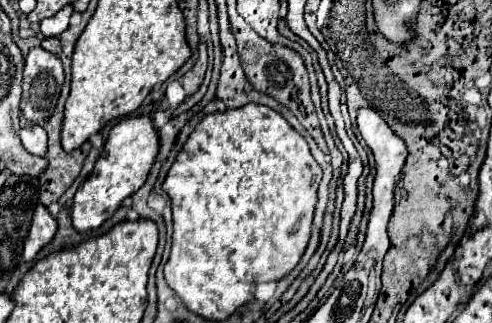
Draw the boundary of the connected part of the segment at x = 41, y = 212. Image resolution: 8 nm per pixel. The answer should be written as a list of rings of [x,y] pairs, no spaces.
[[[37,205],[29,235],[25,239],[25,249],[23,249],[23,259],[33,261],[35,255],[53,239],[57,231],[57,221],[49,215],[49,211],[43,205]]]

